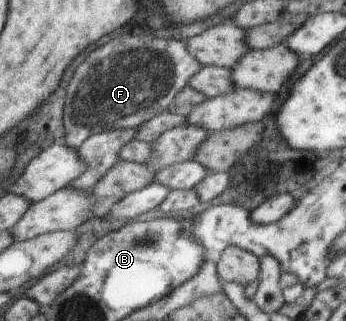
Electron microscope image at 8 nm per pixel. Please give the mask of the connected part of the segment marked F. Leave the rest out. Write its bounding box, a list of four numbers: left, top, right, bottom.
[66,34,202,150]

